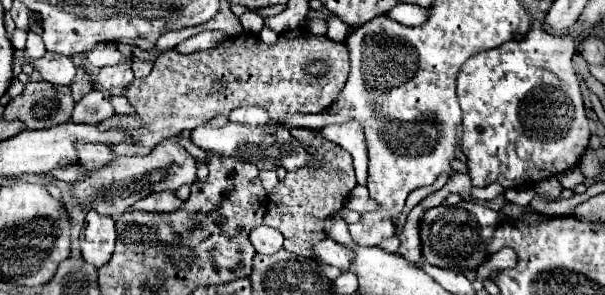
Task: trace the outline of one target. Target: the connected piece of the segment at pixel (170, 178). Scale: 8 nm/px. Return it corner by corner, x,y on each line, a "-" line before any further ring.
163,140
149,156
119,156
99,170
87,170
85,180
73,184
73,198
83,210
95,210
101,216
119,216
129,210
137,200
161,192
177,190
181,184
193,184
197,180
197,162
177,142

